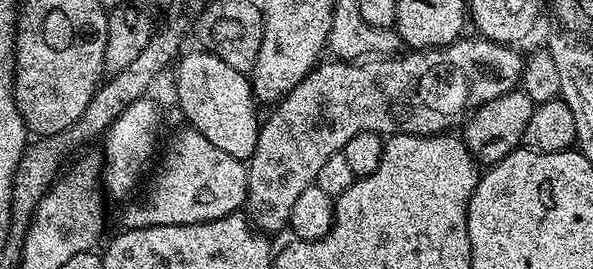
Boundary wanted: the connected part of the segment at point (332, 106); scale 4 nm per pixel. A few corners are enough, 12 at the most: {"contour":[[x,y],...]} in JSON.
{"contour":[[513,45],[323,61],[273,107],[245,209],[290,224],[356,132],[437,136],[522,81]]}

